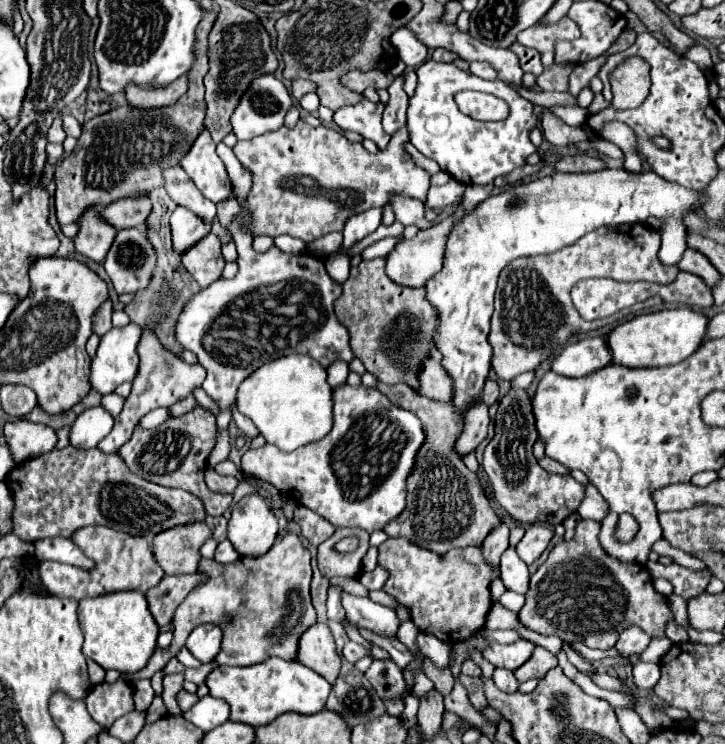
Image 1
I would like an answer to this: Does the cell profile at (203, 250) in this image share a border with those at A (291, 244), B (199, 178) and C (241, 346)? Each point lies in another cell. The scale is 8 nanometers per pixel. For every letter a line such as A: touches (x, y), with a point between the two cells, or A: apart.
A: apart
B: apart
C: touches (211, 283)

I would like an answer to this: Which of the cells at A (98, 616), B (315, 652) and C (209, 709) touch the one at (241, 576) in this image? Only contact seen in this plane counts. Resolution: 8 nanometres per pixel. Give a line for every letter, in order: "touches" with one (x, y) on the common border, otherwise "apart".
A: touches (144, 667)
B: touches (300, 637)
C: apart

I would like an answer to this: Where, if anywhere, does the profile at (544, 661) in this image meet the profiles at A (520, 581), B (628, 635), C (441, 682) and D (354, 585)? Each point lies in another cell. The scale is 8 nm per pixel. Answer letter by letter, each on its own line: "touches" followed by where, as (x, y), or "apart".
A: apart
B: apart
C: apart
D: apart

